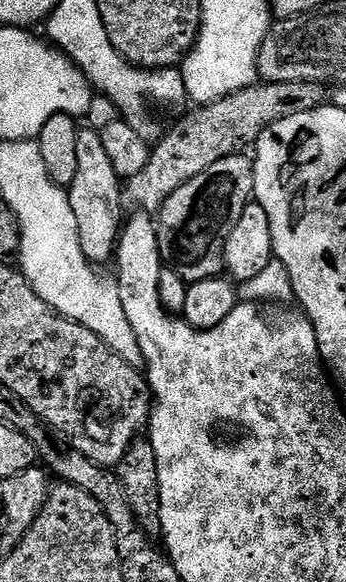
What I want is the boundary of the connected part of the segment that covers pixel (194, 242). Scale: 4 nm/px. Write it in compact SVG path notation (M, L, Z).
M244 153L215 160L211 168L172 193L157 214L162 261L187 283L216 278L225 270L225 245L231 228L253 198L253 164Z

